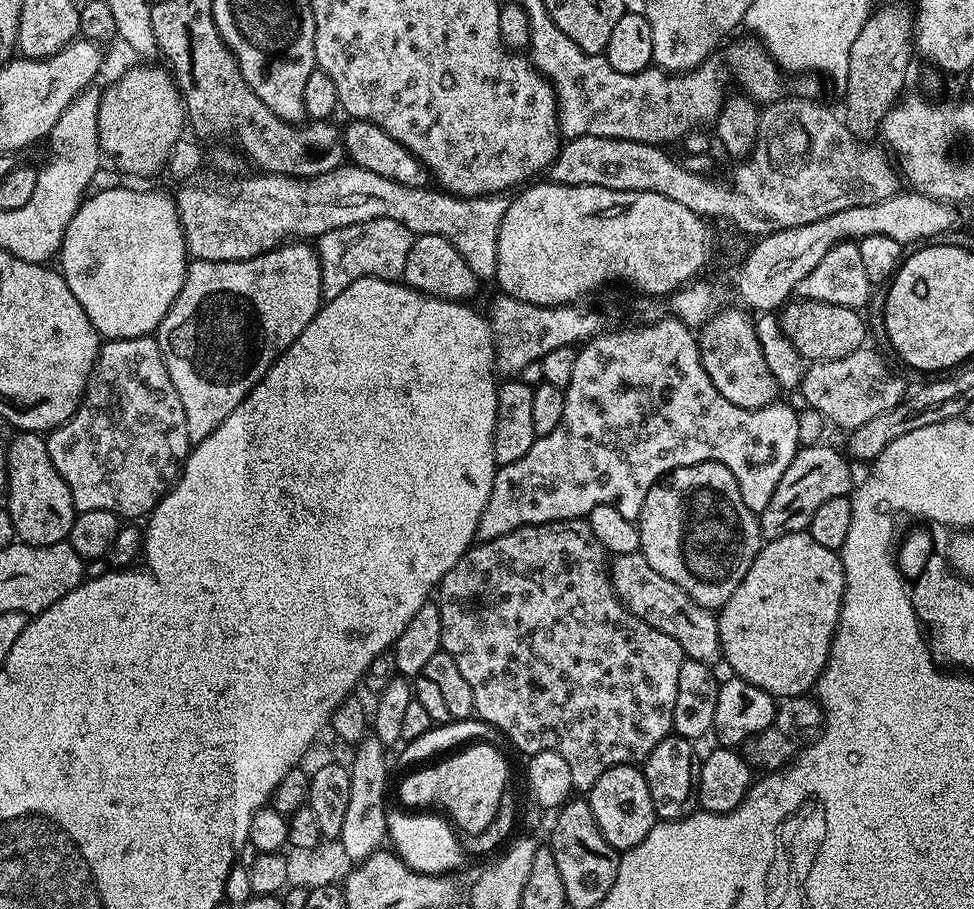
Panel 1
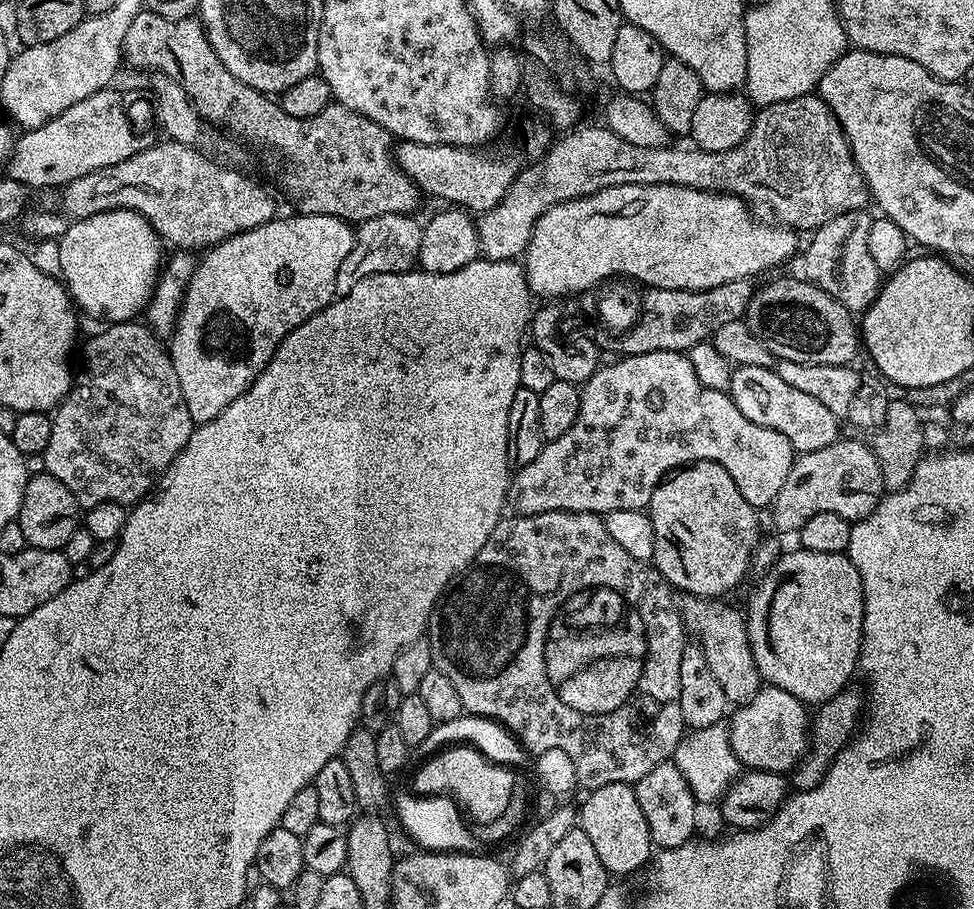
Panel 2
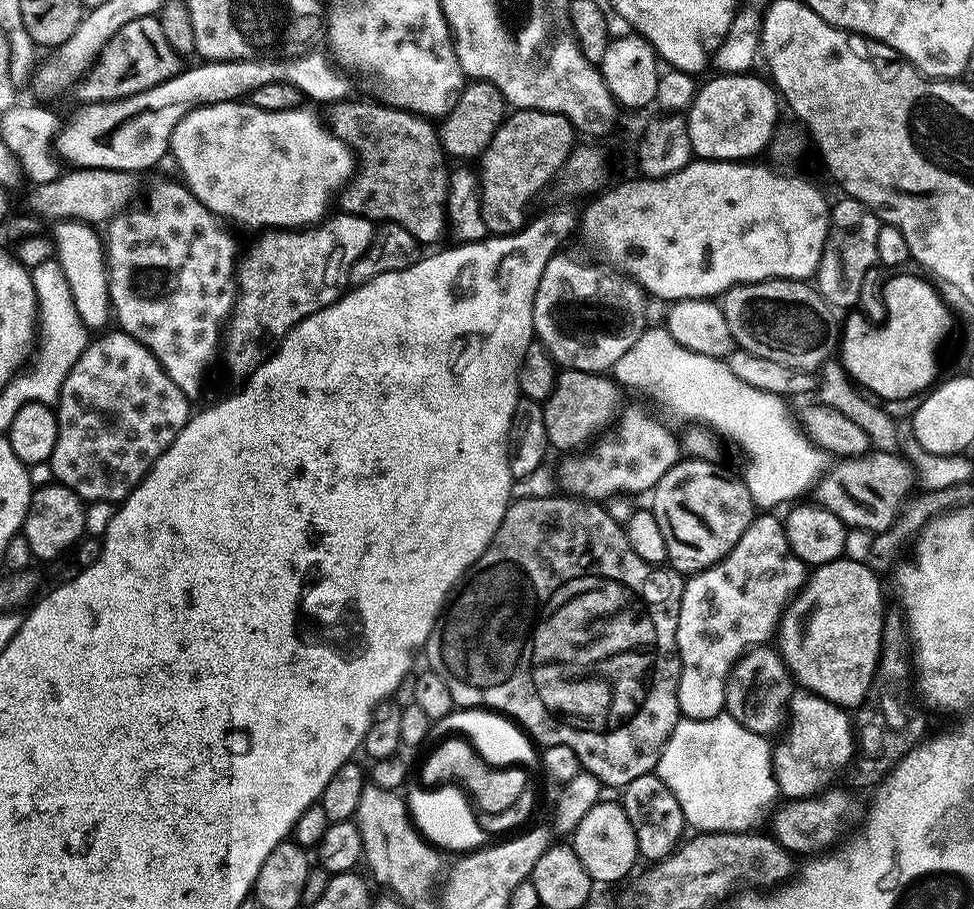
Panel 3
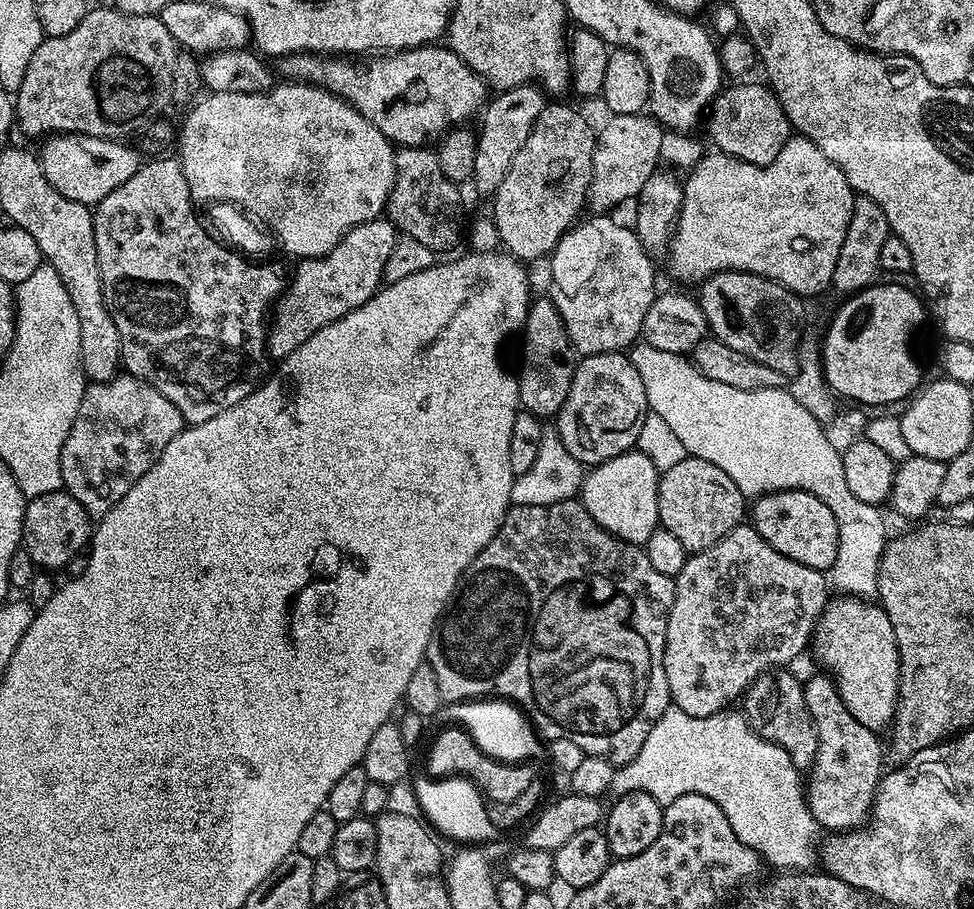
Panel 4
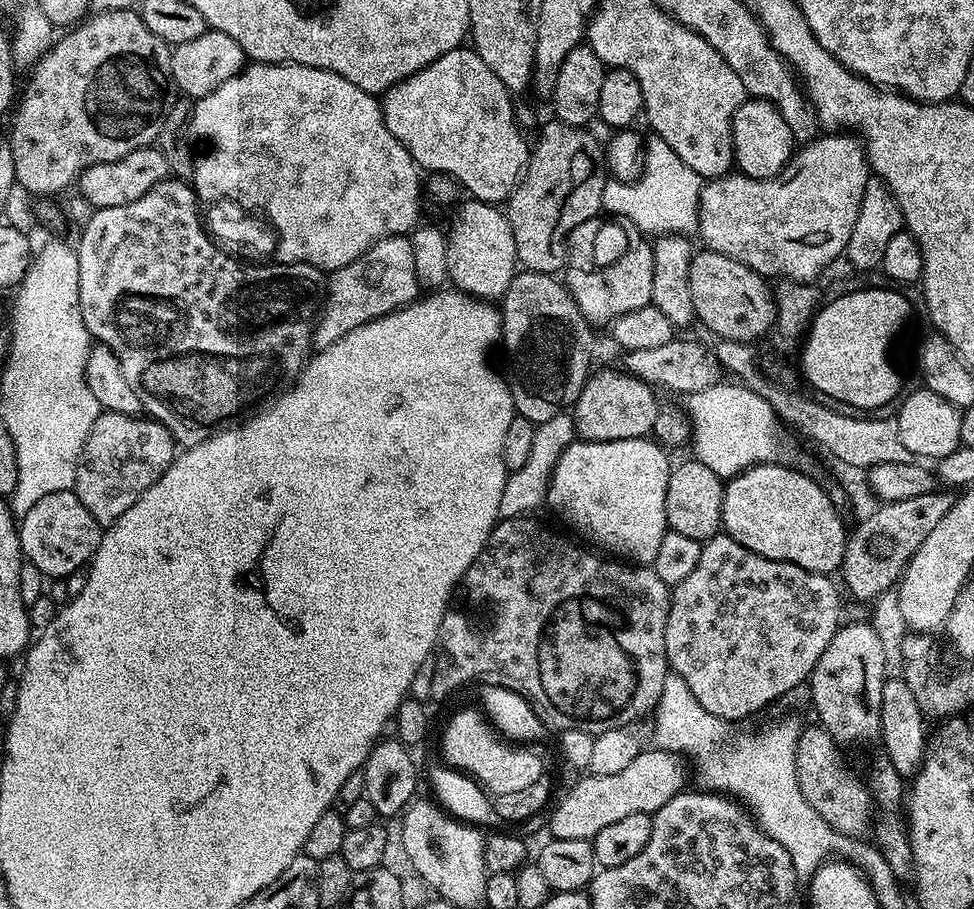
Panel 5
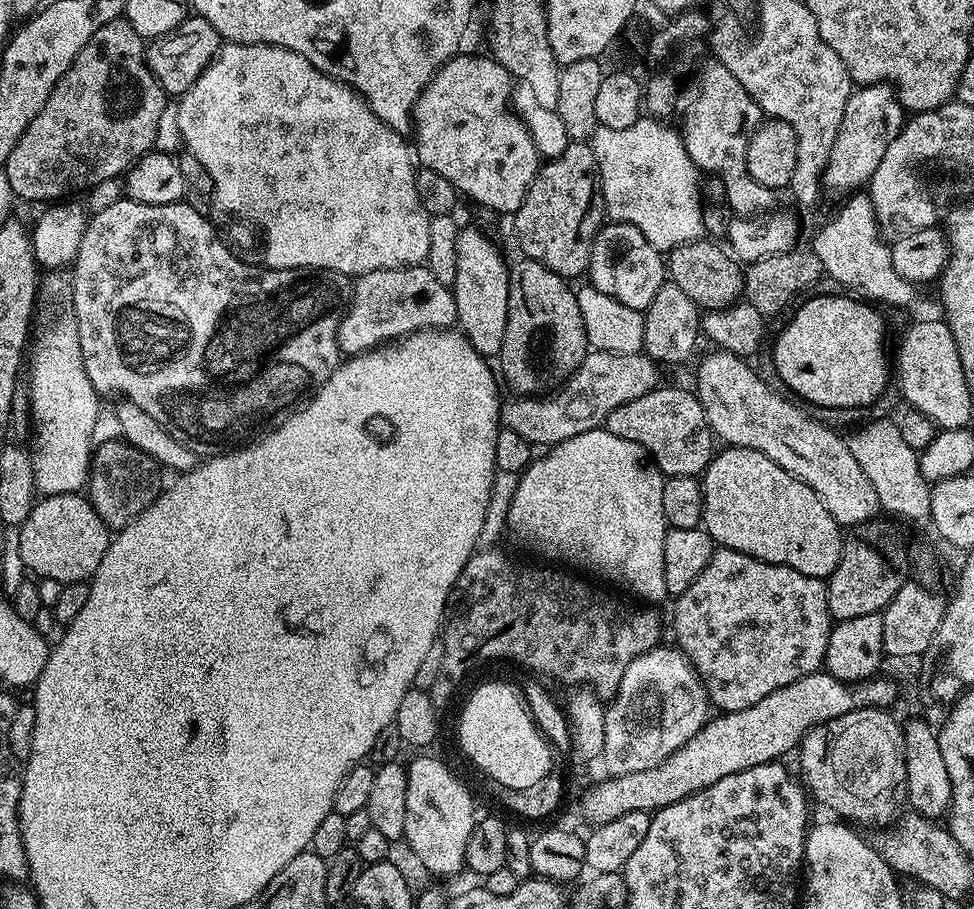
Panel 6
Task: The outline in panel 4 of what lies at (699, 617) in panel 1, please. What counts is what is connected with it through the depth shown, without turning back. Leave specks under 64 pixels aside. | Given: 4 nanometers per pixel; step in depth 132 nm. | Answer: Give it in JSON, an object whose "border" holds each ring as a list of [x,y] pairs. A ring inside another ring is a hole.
{"border":[[[769,670],[760,675],[742,697],[742,712],[757,735],[785,748],[796,768],[808,770],[816,761],[820,738],[816,735],[816,721],[806,706],[801,677],[788,671],[792,670]]]}

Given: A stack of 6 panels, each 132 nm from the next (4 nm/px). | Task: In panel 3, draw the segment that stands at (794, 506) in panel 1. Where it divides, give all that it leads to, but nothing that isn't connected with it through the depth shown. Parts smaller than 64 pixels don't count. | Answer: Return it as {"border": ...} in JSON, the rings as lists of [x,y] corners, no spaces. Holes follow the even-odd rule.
{"border":[[[871,451],[865,456],[845,457],[821,477],[814,488],[815,503],[829,509],[849,529],[872,534],[885,532],[895,524],[898,513],[913,495],[917,476],[913,466],[896,452]]]}

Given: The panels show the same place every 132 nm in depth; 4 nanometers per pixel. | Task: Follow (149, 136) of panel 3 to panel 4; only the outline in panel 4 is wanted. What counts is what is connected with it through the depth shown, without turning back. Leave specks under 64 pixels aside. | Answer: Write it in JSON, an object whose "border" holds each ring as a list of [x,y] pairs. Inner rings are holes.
{"border":[[[425,46],[409,48],[403,52],[376,54],[371,58],[341,58],[335,54],[295,52],[279,57],[280,72],[285,81],[316,84],[347,100],[353,108],[365,116],[386,139],[396,146],[424,146],[437,136],[443,137],[457,126],[467,125],[472,115],[483,109],[490,96],[490,88],[479,76],[448,46]]]}

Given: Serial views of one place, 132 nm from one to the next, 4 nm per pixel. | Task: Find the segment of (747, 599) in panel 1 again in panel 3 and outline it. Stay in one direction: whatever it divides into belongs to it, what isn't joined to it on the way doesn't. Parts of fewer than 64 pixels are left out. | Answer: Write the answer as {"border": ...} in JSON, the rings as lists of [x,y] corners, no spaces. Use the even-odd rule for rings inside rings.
{"border":[[[841,558],[834,562],[817,564],[807,573],[799,592],[792,597],[784,615],[780,617],[778,629],[778,651],[793,681],[803,691],[813,692],[826,702],[834,702],[845,710],[859,708],[868,697],[876,667],[880,665],[880,647],[884,629],[884,592],[880,589],[877,569],[862,560]]]}

